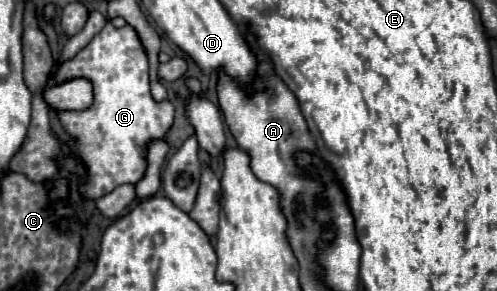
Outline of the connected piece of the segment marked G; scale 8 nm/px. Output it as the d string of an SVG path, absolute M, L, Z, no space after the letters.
M106 23L74 59L60 65L54 81L60 85L76 77L84 77L92 83L94 101L82 111L58 111L60 125L74 139L74 153L64 157L60 167L68 173L76 173L80 161L88 177L80 179L78 193L82 199L96 201L112 193L118 185L136 185L144 177L148 143L164 139L170 131L174 123L174 105L168 99L162 103L152 99L148 55L128 23L120 29Z

